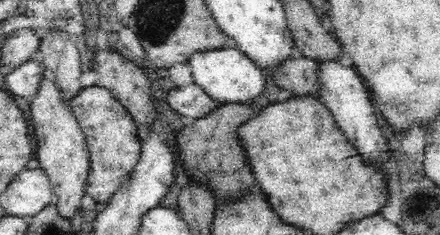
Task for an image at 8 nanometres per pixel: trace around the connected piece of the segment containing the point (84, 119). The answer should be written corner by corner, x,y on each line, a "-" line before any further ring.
104,87
83,88
76,97
67,102
89,145
91,170
87,177
86,194
96,202
105,204
130,179
141,156
138,126
123,104

